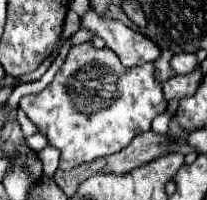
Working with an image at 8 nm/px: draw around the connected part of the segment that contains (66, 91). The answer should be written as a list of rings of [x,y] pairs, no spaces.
[[[81,43],[69,49],[69,55],[55,79],[41,93],[25,95],[19,101],[19,107],[39,127],[39,131],[49,137],[49,145],[61,151],[59,167],[69,171],[81,163],[89,163],[99,157],[109,157],[125,149],[135,135],[151,129],[151,121],[157,115],[167,111],[167,99],[163,95],[163,83],[155,79],[153,63],[145,63],[139,67],[123,67],[119,63],[119,57],[111,49],[97,49],[91,43]]]

